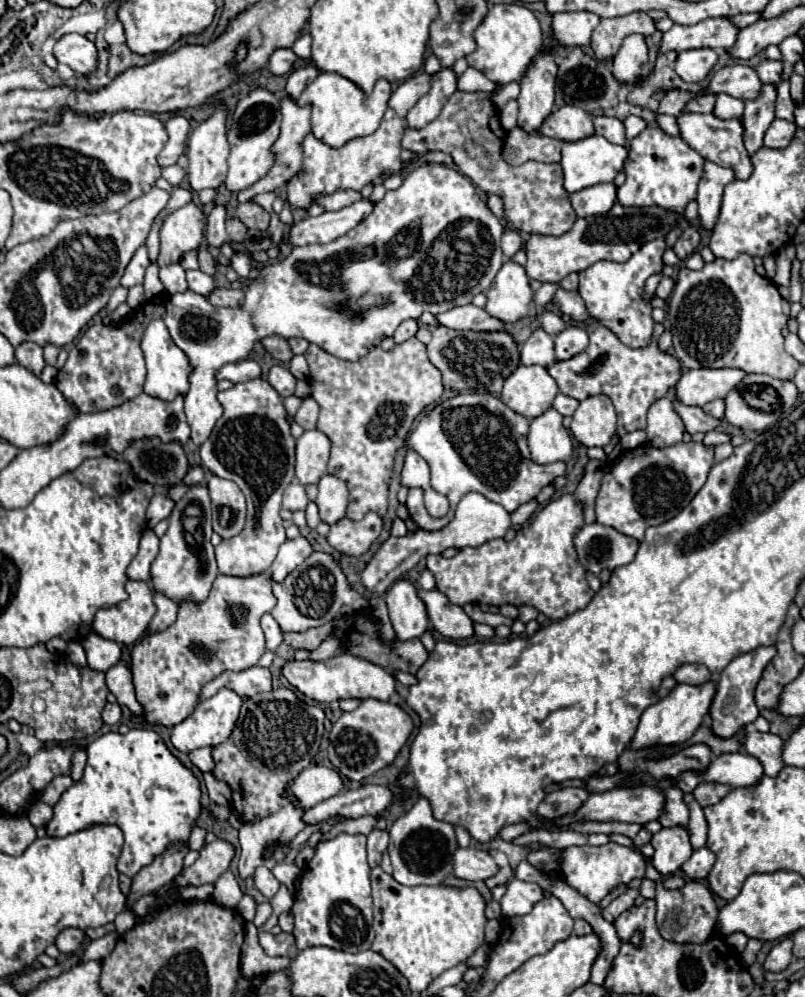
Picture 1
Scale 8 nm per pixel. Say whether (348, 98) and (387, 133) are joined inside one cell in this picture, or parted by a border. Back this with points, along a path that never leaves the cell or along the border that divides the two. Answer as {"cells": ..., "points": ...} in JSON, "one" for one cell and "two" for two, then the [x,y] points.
{"cells":"two","points":[[311,133],[320,142],[330,146],[330,148],[341,148],[354,138],[373,134],[379,128],[380,122],[389,107]]}

